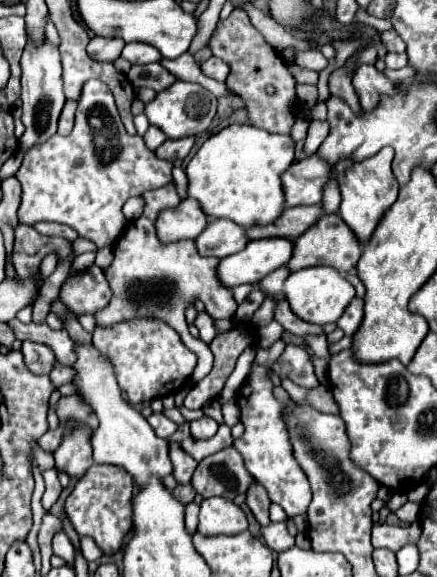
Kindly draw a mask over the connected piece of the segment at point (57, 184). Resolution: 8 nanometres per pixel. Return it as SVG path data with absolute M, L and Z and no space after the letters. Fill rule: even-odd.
M90 79L82 95L78 99L76 125L68 137L60 137L58 133L50 137L46 143L24 151L22 167L16 177L22 183L22 199L18 207L18 221L24 225L34 225L38 221L54 221L64 223L78 231L80 237L94 241L98 247L112 247L120 237L120 215L122 205L130 197L139 196L144 191L152 191L156 187L164 187L172 181L172 163L162 161L144 145L142 137L130 137L120 121L118 109L114 105L114 97L108 91L108 85L100 79Z

